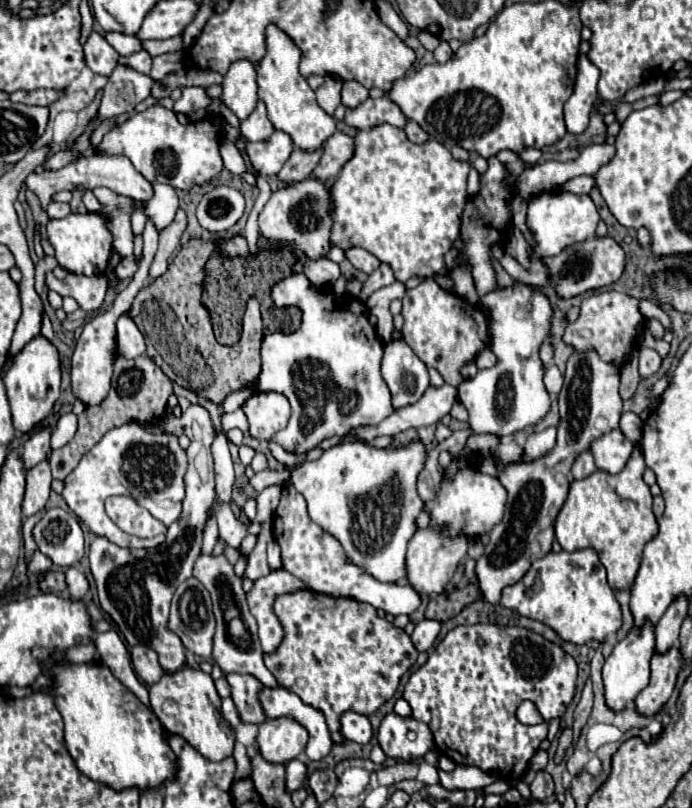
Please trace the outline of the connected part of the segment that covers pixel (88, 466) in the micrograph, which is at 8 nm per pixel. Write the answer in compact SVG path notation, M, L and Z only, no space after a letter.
M131 422L109 430L103 440L81 458L79 466L65 478L63 498L93 534L105 536L123 548L155 548L165 540L163 534L155 538L137 538L121 532L121 528L105 514L105 500L115 494L133 496L159 520L179 518L181 502L185 498L185 470L185 450L179 448L177 436L147 432L137 422Z

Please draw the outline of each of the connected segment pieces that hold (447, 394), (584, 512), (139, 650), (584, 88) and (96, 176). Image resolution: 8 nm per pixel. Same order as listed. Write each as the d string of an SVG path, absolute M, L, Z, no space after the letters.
M445 384L441 388L431 386L417 404L395 410L379 426L357 428L357 430L351 430L351 434L371 440L371 438L383 436L383 434L393 436L393 434L399 434L409 428L431 426L431 424L437 424L451 410L451 406L455 402L457 402L457 388L455 386L449 386L449 384Z
M635 448L627 466L619 474L593 472L585 480L573 480L569 496L557 516L555 536L563 550L575 552L593 548L607 568L607 580L613 590L629 590L635 582L645 544L657 534L657 520L651 512L651 492L643 482L645 460Z
M133 646L131 648L131 660L133 660L133 668L139 676L139 680L147 686L155 684L157 680L161 680L163 676L163 668L157 662L157 654L151 648L145 646Z
M579 54L575 88L569 100L565 102L567 132L581 134L587 128L593 102L597 98L597 80L599 80L599 68L591 64L585 54Z
M93 154L89 158L81 158L79 162L73 162L73 164L67 164L65 168L57 170L57 172L51 172L51 170L43 170L43 172L33 172L27 176L25 180L25 186L29 190L33 190L39 200L44 211L47 210L49 200L55 192L61 192L61 190L75 190L75 188L81 188L81 190L93 190L97 186L107 186L111 188L113 192L117 194L123 194L123 196L129 196L137 202L149 202L153 198L153 186L149 180L145 180L135 168L133 164L125 158L125 156L101 156L101 154Z

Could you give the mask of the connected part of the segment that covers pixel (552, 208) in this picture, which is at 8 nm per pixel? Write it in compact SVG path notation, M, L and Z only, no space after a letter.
M555 192L555 194L541 194L529 200L527 210L527 226L535 234L537 248L531 248L531 258L539 260L541 256L555 256L563 248L575 244L577 240L587 240L595 236L595 228L599 222L599 212L593 200L587 194L569 194L569 192Z

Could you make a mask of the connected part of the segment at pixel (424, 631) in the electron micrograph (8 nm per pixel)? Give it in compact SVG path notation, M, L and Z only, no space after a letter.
M423 620L423 622L419 622L419 624L415 626L413 634L411 634L413 646L415 646L419 652L429 650L429 648L435 644L435 640L437 640L439 630L441 630L441 624L439 624L437 620Z

